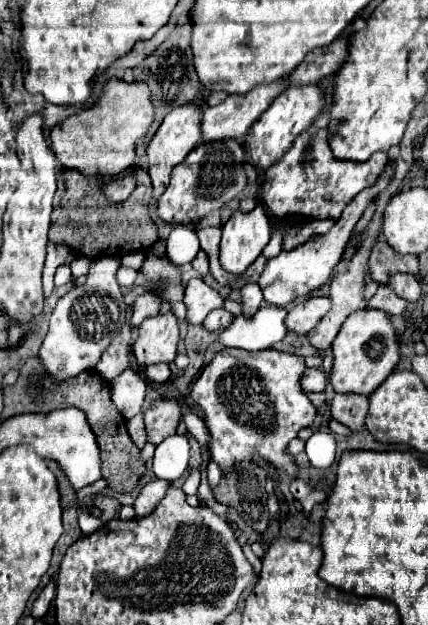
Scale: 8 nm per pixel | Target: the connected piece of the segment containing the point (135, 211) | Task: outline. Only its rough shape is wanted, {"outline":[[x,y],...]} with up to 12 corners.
{"outline":[[65,170],[49,240],[77,256],[123,256],[157,242],[151,180],[109,204],[97,178]]}

